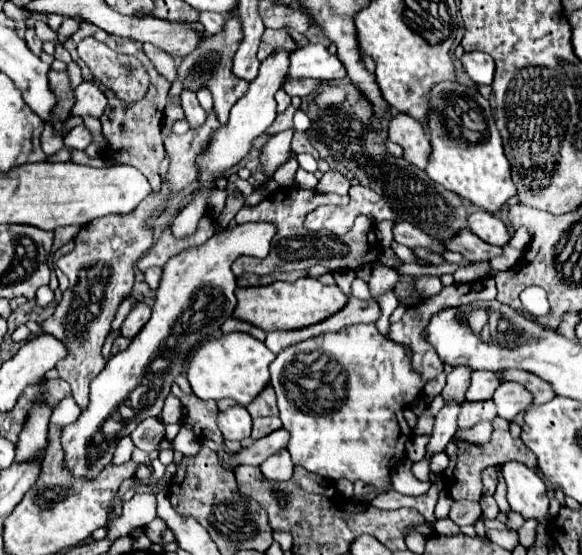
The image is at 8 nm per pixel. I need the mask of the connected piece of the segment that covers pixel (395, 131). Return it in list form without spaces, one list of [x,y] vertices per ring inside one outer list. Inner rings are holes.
[[[395,115],[389,121],[389,139],[403,147],[403,159],[419,169],[427,167],[431,157],[429,135],[421,123],[409,115]]]

